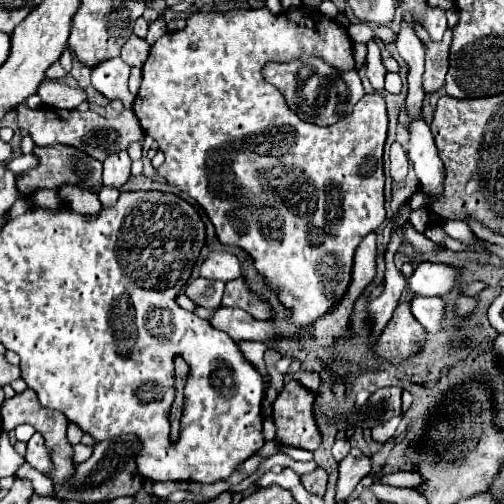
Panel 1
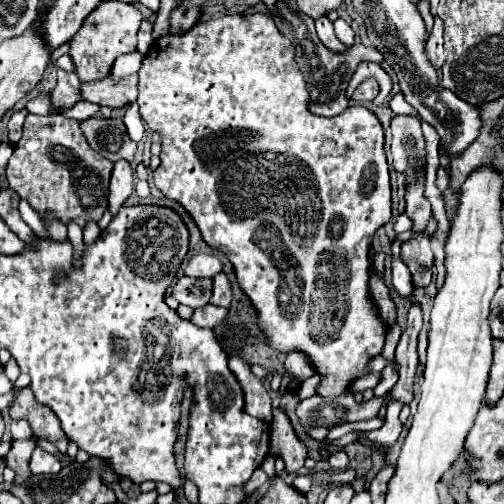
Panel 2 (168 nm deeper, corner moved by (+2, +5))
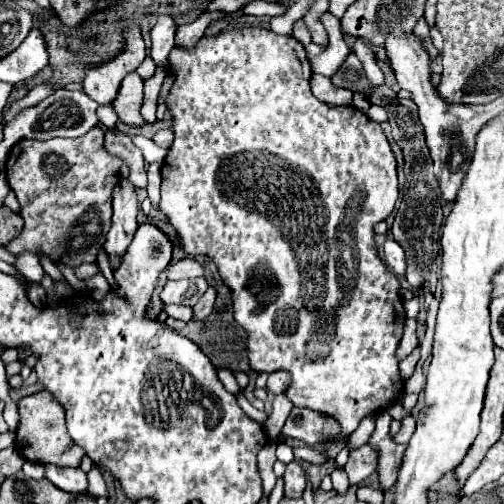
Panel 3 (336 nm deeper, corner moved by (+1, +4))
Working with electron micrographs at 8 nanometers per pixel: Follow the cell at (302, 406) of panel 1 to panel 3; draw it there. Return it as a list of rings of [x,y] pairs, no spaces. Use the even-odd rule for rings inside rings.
[[[297,461],[289,463],[283,479],[285,479],[285,497],[299,499],[305,491],[305,471],[303,471],[303,467]]]

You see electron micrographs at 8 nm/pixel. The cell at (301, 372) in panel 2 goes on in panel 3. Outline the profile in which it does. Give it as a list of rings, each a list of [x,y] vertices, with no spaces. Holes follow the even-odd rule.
[[[275,371],[275,373],[269,375],[265,389],[267,389],[269,393],[273,393],[273,395],[279,395],[279,393],[285,391],[287,383],[289,383],[289,373],[287,373],[287,371]]]

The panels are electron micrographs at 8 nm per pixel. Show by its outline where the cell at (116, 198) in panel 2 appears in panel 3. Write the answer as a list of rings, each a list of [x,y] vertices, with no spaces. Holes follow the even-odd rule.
[[[123,177],[113,193],[113,227],[105,241],[105,251],[109,255],[109,267],[115,271],[121,265],[121,259],[133,241],[133,235],[139,227],[137,223],[137,195],[135,187]]]

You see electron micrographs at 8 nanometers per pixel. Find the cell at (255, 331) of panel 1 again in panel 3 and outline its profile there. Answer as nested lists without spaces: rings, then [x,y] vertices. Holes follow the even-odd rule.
[[[163,305],[163,311],[173,317],[173,319],[181,319],[185,323],[189,323],[193,319],[193,309],[191,307],[183,307],[183,305]]]

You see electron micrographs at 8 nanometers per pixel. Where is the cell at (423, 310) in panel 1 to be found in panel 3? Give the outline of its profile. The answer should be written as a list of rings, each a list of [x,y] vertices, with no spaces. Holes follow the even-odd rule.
[[[387,239],[387,241],[383,243],[383,251],[385,251],[385,261],[387,261],[387,265],[393,269],[393,273],[395,273],[397,277],[401,277],[401,275],[405,273],[405,251],[401,249],[401,245]]]

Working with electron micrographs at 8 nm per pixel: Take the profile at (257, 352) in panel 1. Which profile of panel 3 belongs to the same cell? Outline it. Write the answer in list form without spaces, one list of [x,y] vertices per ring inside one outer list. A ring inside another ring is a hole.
[[[218,369],[217,374],[229,393],[232,393],[233,395],[235,395],[235,393],[241,393],[241,387],[237,384],[234,374],[231,371],[228,369]]]

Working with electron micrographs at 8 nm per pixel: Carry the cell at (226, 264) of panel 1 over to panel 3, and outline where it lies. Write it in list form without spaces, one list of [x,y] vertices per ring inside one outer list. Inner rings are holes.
[[[189,257],[169,265],[169,269],[167,269],[167,279],[171,279],[171,281],[185,279],[185,277],[193,279],[193,277],[201,277],[201,275],[203,275],[203,267],[195,259],[189,259]]]

